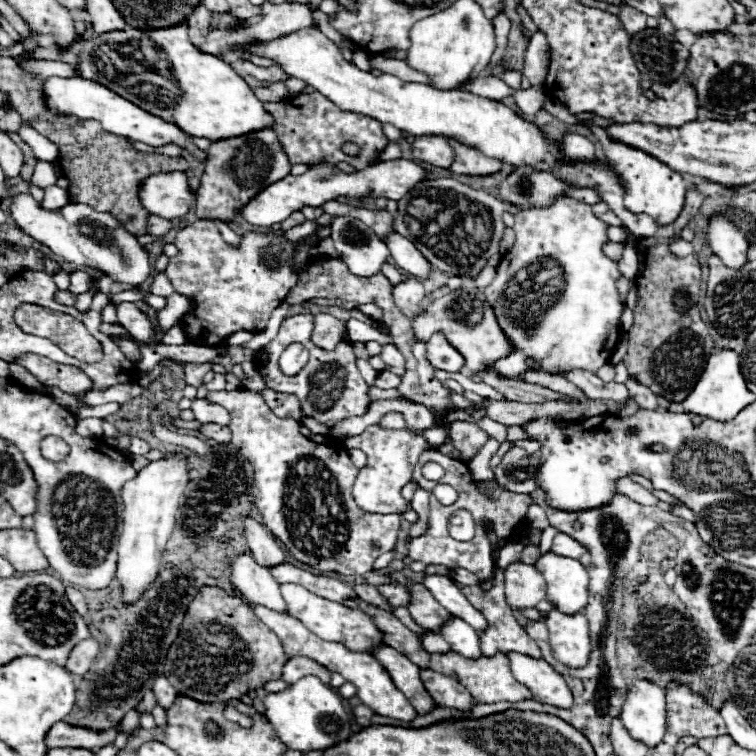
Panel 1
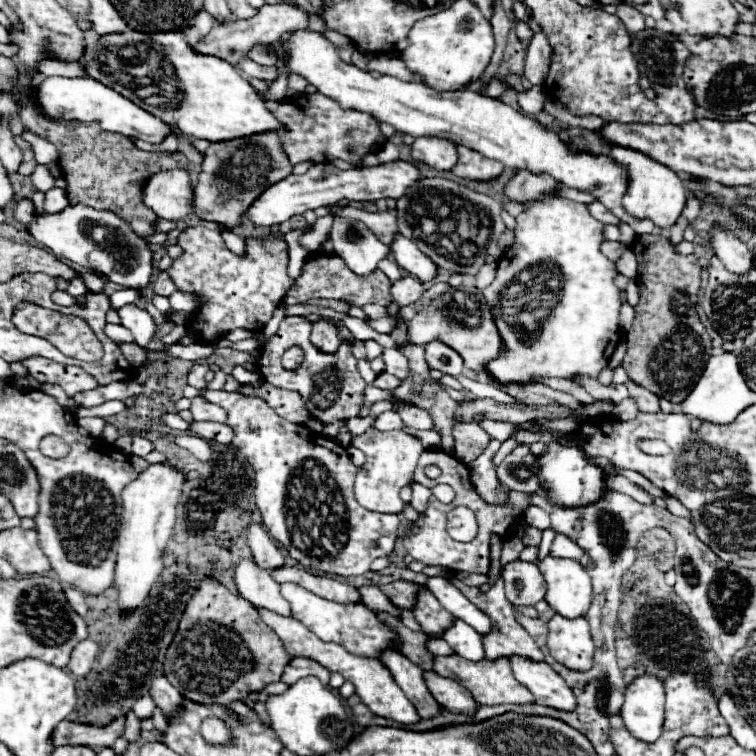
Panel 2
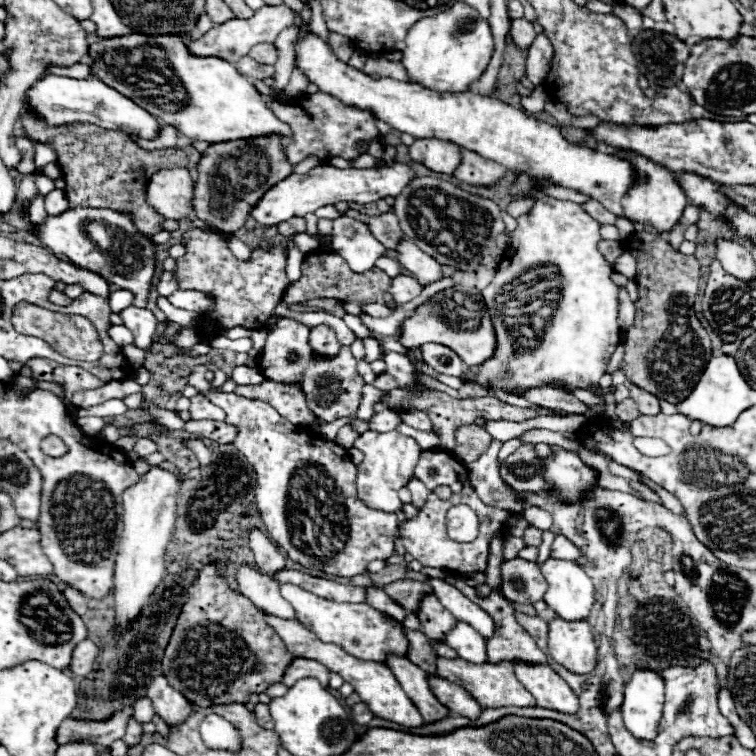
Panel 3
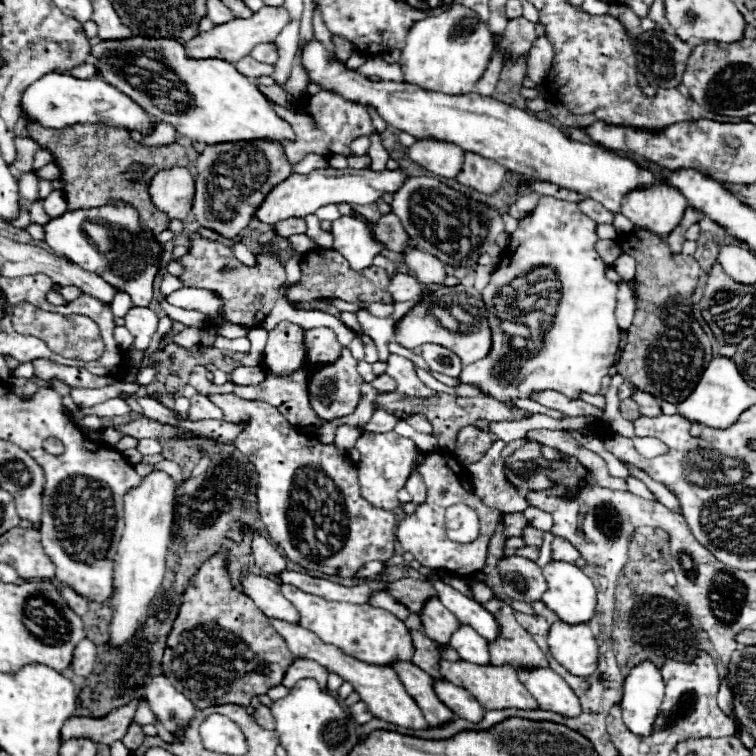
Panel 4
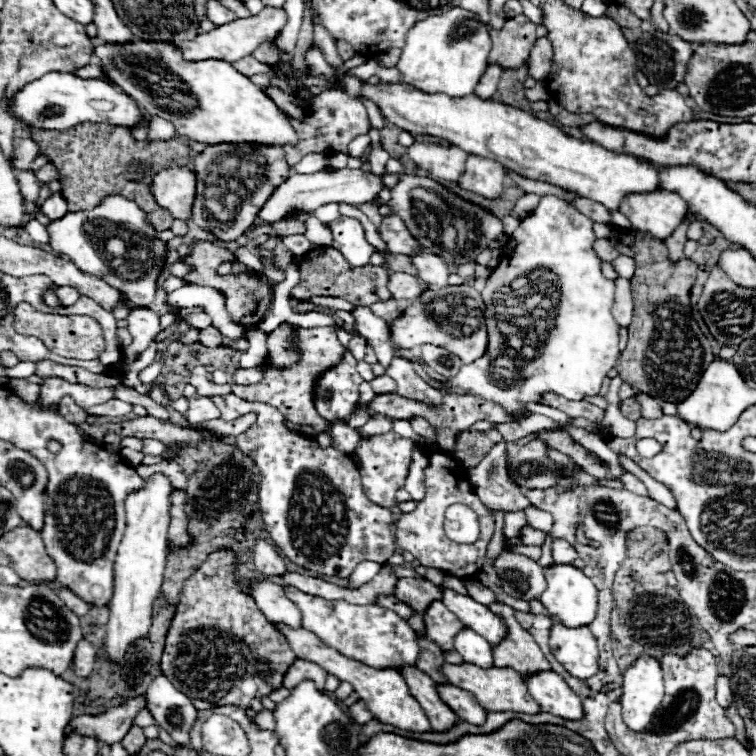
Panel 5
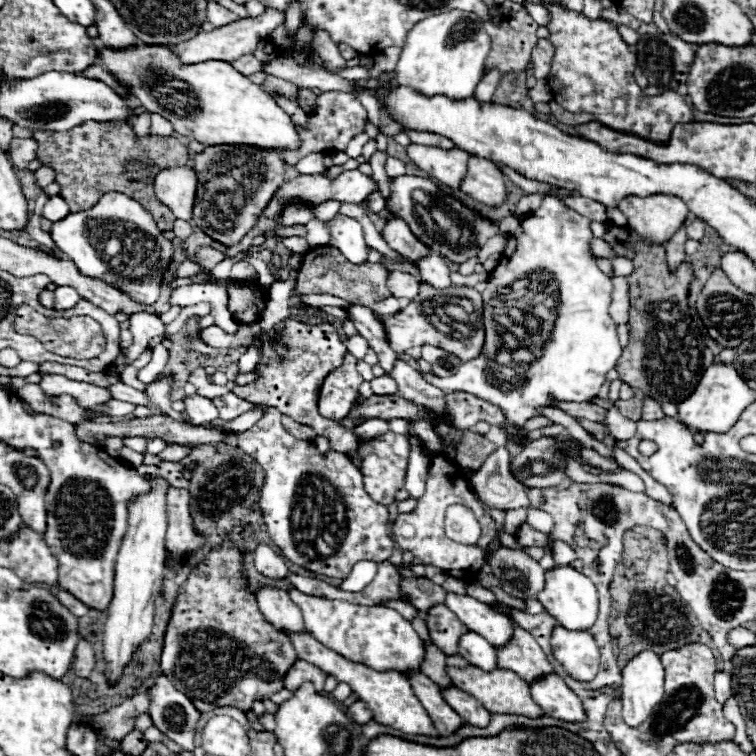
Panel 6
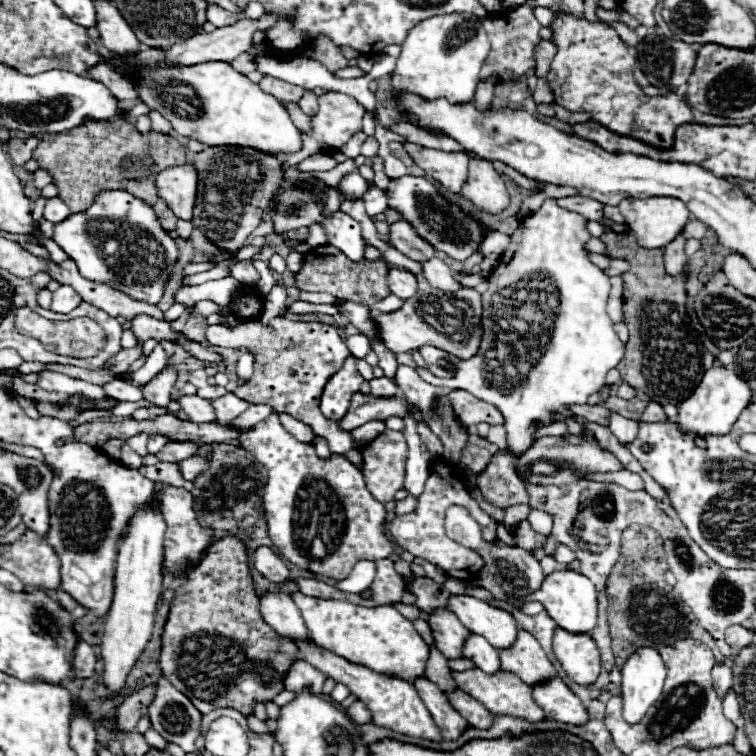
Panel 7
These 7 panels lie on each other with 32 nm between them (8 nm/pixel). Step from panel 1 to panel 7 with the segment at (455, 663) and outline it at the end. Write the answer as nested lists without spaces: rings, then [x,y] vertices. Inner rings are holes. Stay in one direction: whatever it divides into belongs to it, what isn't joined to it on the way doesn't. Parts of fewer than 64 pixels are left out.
[[[472,668],[466,672],[454,672],[452,676],[458,684],[458,688],[466,694],[470,694],[472,698],[476,698],[480,704],[484,704],[492,714],[500,714],[500,716],[516,716],[516,718],[524,718],[528,722],[542,722],[546,716],[542,712],[542,708],[534,702],[532,698],[532,688],[526,686],[522,680],[518,680],[518,676],[510,674],[510,672],[496,672],[496,674],[486,674],[480,668]]]

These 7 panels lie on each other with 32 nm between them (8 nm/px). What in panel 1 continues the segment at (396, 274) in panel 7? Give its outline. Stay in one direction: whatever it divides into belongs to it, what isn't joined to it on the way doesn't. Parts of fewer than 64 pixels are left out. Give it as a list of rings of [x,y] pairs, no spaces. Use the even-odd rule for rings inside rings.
[[[408,278],[408,280],[400,282],[398,286],[394,286],[392,296],[394,296],[394,304],[400,310],[412,310],[414,314],[420,314],[424,310],[420,302],[426,296],[426,288],[416,278]]]

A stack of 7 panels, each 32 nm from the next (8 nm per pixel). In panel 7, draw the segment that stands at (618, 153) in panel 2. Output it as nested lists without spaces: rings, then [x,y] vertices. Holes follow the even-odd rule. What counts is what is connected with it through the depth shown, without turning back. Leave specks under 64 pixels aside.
[[[628,198],[620,202],[620,214],[626,220],[626,226],[634,232],[638,246],[642,248],[666,248],[688,224],[690,220],[690,212],[686,208],[684,202],[674,200],[674,198]]]

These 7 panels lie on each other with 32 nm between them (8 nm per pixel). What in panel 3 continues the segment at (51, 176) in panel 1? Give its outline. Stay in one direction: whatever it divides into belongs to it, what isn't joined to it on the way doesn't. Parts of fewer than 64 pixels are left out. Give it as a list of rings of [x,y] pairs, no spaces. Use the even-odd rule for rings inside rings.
[[[37,168],[34,172],[35,184],[38,189],[38,192],[45,196],[50,191],[52,191],[54,187],[54,180],[47,178],[42,174],[42,168]]]

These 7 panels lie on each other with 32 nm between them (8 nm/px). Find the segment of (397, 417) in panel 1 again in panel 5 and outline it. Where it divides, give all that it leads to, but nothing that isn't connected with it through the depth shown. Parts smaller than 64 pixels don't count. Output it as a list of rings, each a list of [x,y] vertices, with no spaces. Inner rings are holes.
[[[372,416],[364,426],[356,428],[358,434],[362,438],[368,438],[368,436],[378,436],[378,434],[386,434],[392,430],[392,418],[386,418],[386,416]]]

